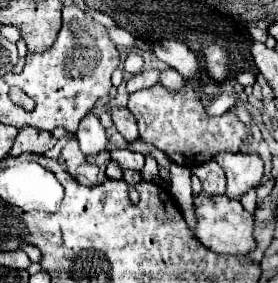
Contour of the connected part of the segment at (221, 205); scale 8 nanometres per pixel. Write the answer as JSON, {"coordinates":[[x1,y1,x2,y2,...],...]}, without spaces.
{"coordinates":[[204,192,194,194,194,216,196,216,194,236,208,250,220,252,220,254,250,254,254,250,256,246,252,236,254,218,250,212,242,208,240,200,228,200,224,194,216,198,208,198,208,194]]}

